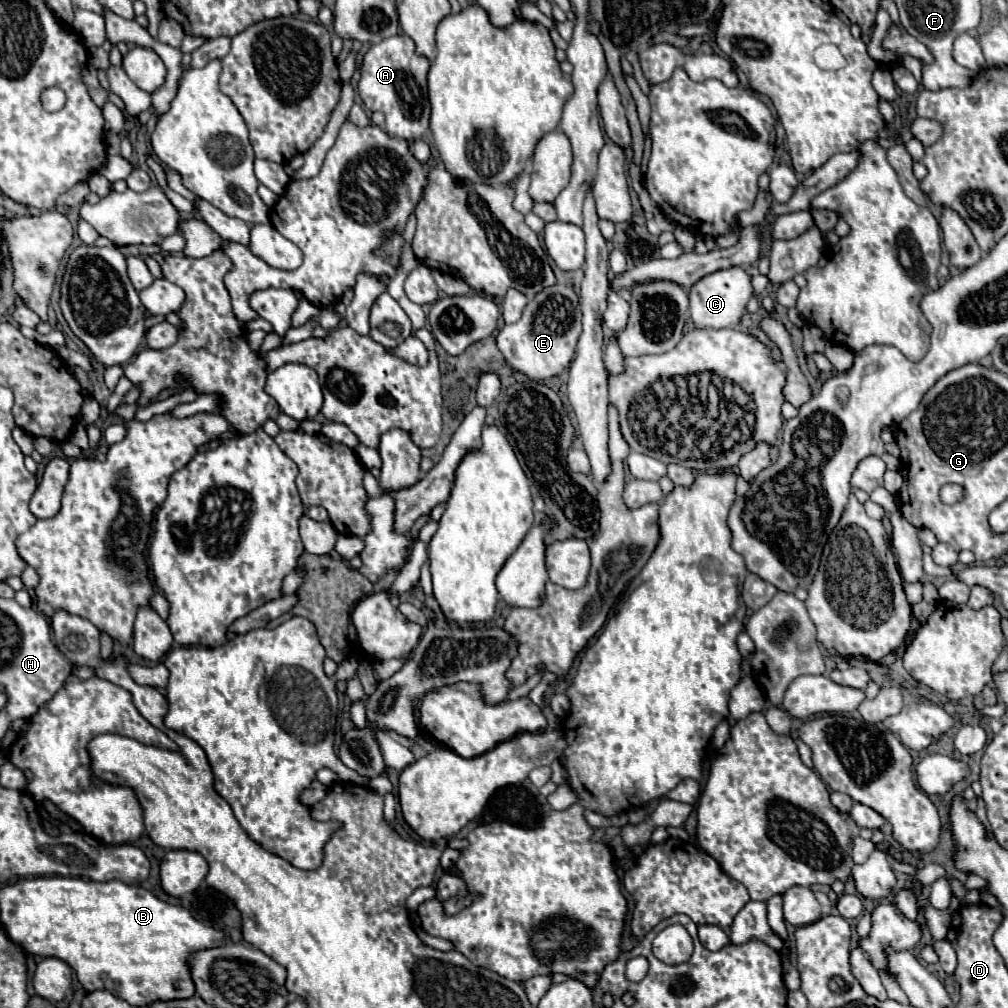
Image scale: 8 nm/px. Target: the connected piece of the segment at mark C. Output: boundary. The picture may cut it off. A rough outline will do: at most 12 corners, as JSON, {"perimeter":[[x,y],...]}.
{"perimeter":[[729,267],[689,291],[697,329],[735,327],[751,277]]}

